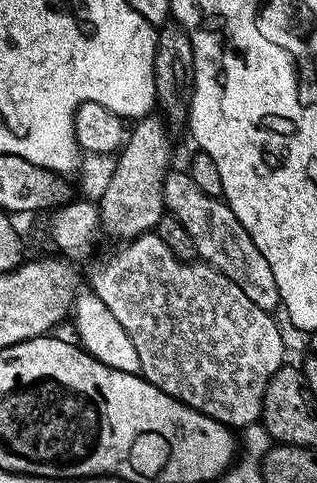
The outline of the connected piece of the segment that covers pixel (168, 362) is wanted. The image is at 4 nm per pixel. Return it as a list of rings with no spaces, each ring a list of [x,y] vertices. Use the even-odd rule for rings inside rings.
[[[158,233],[138,235],[135,239],[124,242],[120,247],[123,248],[116,255],[109,256],[96,269],[95,276],[91,279],[93,289],[91,291],[96,299],[102,301],[105,309],[109,309],[109,313],[113,313],[113,317],[117,317],[117,325],[121,325],[121,329],[125,329],[125,333],[129,333],[129,341],[133,345],[133,349],[137,349],[138,374],[153,385],[157,385],[157,389],[161,389],[169,397],[205,413],[205,417],[213,417],[219,423],[224,423],[226,427],[242,429],[251,423],[260,422],[263,414],[265,389],[269,385],[273,373],[277,373],[277,369],[284,366],[285,363],[285,359],[283,359],[283,335],[279,332],[278,325],[275,324],[274,318],[276,316],[272,312],[253,305],[253,301],[249,301],[249,297],[245,297],[241,288],[233,281],[229,281],[229,277],[222,275],[215,267],[202,261],[186,263],[178,259],[169,249],[169,245],[165,245],[165,241],[161,241]]]

